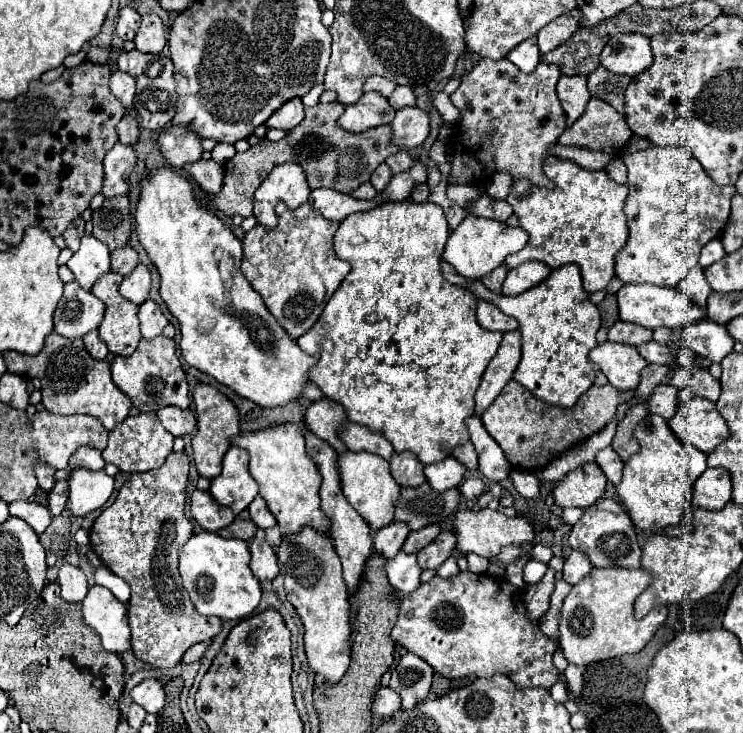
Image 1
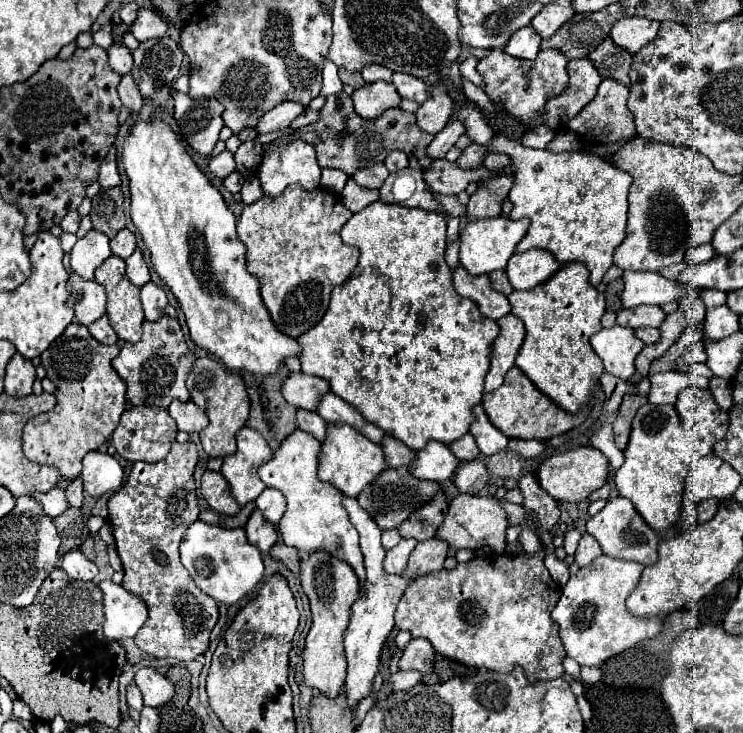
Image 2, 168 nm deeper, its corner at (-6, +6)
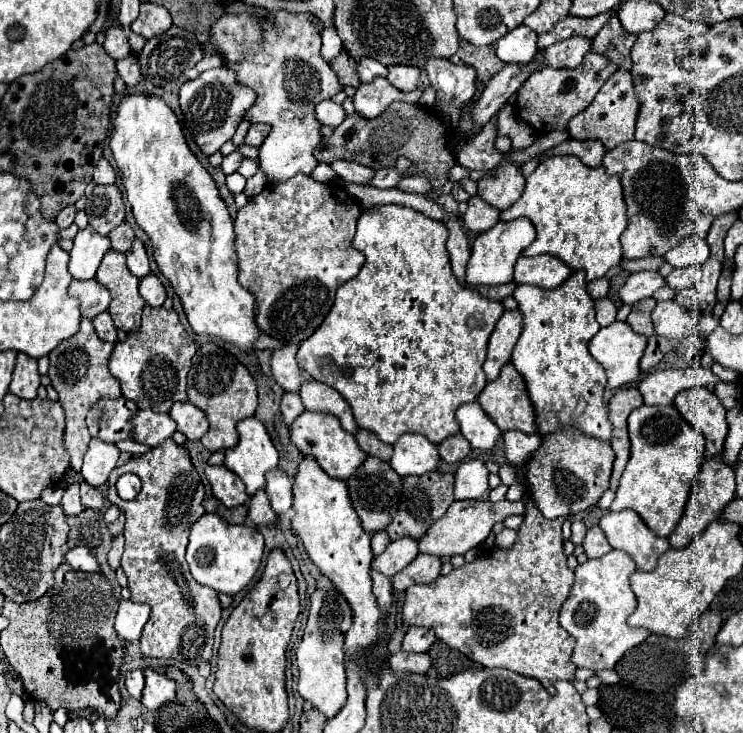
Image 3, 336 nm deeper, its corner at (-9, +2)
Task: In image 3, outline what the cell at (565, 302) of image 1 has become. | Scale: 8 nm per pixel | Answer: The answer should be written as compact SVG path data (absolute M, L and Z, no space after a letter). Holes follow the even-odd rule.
M577 270L573 272L561 286L553 290L541 290L537 286L517 286L513 292L515 300L519 302L519 310L523 314L523 332L519 342L515 344L511 364L515 370L523 376L529 400L535 410L535 426L539 434L549 434L555 430L561 430L565 426L573 426L581 432L587 432L587 436L595 436L601 440L611 438L611 424L607 422L607 410L603 402L603 390L605 390L605 370L597 360L589 354L587 344L589 340L599 332L599 324L595 320L595 302L587 292L585 276Z

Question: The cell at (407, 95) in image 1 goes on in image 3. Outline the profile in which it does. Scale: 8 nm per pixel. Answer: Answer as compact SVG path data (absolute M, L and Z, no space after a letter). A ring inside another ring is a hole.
M389 66L389 74L387 80L399 88L401 92L411 92L417 88L417 78L419 78L419 68L417 66Z

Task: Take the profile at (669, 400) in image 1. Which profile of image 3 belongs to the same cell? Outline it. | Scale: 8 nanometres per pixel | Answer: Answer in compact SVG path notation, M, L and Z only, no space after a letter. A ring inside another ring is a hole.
M689 366L689 368L655 368L639 382L639 392L645 404L651 406L665 406L675 400L681 390L691 386L715 386L717 376L703 366Z

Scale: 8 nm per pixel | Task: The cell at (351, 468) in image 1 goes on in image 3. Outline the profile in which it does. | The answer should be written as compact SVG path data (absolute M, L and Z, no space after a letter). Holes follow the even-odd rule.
M305 410L303 414L299 414L293 424L289 426L289 434L291 434L291 442L293 446L305 454L305 456L313 456L315 462L331 476L331 478L339 478L339 480L347 480L349 476L353 476L357 472L357 466L365 460L365 452L357 446L357 440L353 434L349 434L347 430L343 430L343 426L337 422L337 418L333 418L333 414L321 414L321 412L311 412Z

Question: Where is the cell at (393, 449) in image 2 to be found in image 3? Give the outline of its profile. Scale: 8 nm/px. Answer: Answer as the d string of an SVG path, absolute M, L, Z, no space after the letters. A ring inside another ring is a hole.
M363 428L355 434L355 438L357 438L359 448L361 448L365 454L373 454L373 456L377 456L377 458L381 458L381 460L389 462L391 454L393 454L393 446L389 446L389 444L381 442L373 432L363 430Z

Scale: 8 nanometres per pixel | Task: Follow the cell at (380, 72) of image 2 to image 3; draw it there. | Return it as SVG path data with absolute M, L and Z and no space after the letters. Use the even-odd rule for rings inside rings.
M363 56L357 60L357 74L359 74L361 82L371 82L371 78L375 78L375 76L385 76L387 68L381 62Z

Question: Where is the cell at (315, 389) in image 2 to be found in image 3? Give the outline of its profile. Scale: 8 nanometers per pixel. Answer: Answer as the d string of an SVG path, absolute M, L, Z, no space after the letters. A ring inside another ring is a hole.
M295 343L284 344L282 348L275 348L271 354L271 372L277 384L283 390L297 390L305 380L311 380L311 376L297 366L296 353L298 345Z

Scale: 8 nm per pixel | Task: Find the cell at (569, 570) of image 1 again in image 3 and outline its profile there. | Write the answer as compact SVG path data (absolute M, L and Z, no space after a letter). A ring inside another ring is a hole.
M597 524L587 530L587 536L583 540L583 548L585 548L585 554L589 558L601 558L603 554L607 554L611 550L611 546L609 546L603 530Z

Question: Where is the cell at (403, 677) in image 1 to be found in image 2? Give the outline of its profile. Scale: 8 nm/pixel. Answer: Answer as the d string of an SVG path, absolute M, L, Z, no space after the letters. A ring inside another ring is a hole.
M412 638L400 658L402 670L416 670L420 676L428 676L434 670L434 648L424 638Z

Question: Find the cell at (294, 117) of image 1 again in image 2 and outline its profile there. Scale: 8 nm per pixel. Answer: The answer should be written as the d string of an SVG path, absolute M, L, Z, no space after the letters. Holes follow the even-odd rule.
M282 102L278 104L276 108L272 108L270 112L266 112L258 124L256 124L256 130L258 134L266 134L266 132L278 132L278 130L284 130L288 128L288 124L298 118L306 108L304 106L298 106L298 102Z

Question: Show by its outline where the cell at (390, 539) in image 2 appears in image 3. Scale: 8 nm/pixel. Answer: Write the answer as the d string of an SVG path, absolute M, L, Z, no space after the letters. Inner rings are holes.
M385 530L375 532L375 534L373 534L373 540L371 540L373 552L375 552L375 554L381 554L381 552L387 548L387 544L389 544L389 542L391 542L391 540L389 540L389 536L385 534Z

